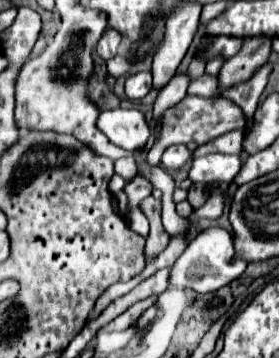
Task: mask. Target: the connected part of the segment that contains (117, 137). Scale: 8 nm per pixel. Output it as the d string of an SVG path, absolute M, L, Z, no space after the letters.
M103 110L97 128L123 150L139 150L149 140L149 124L139 110Z

